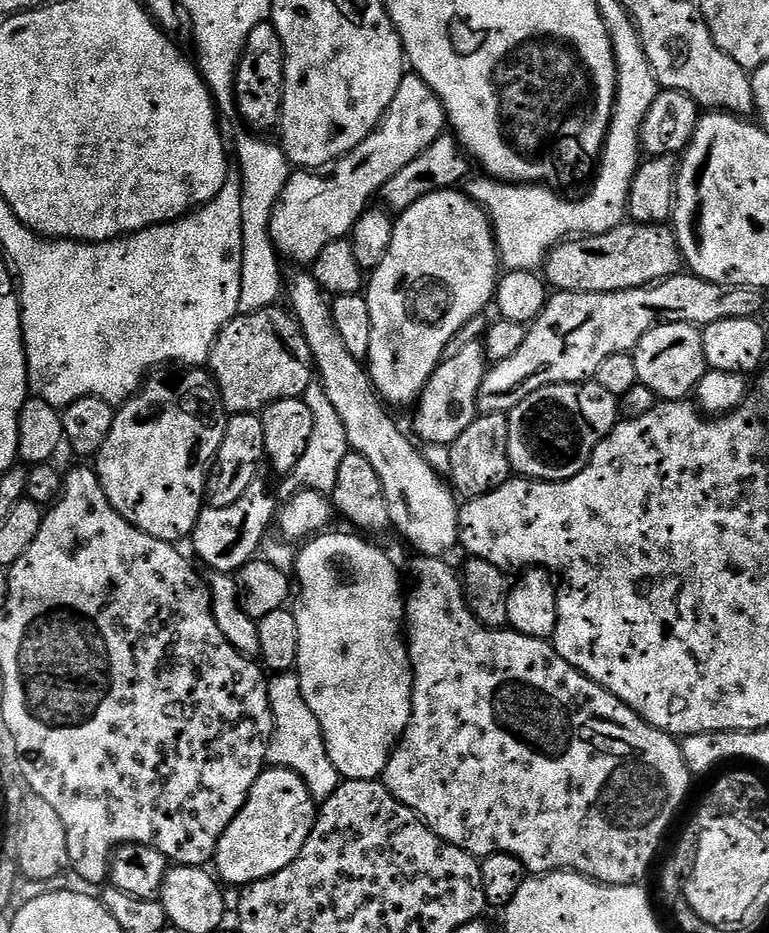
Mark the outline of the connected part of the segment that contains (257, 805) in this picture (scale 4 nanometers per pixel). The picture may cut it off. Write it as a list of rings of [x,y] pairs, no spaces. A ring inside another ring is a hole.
[[[265,767],[254,782],[254,786],[250,786],[250,794],[242,810],[238,810],[234,822],[226,826],[226,834],[222,834],[218,842],[214,857],[215,875],[225,885],[247,886],[278,874],[278,870],[286,870],[286,866],[290,866],[290,862],[294,862],[294,858],[302,854],[302,846],[306,846],[306,838],[310,838],[310,830],[316,821],[317,811],[317,801],[313,800],[310,790],[302,782],[302,778],[298,778],[298,774],[285,768]]]

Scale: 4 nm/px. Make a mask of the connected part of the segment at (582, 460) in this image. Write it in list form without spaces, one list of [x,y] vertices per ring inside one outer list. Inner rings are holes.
[[[594,382],[551,384],[518,402],[507,413],[510,422],[510,462],[517,477],[529,480],[569,480],[588,465],[594,450],[609,436],[621,415],[618,398]]]

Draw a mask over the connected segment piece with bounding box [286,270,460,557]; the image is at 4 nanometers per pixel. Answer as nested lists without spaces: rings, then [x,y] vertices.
[[[300,270],[296,277],[289,279],[286,284],[286,300],[289,300],[290,311],[300,324],[302,334],[306,334],[306,342],[310,342],[312,362],[318,373],[318,382],[326,390],[326,398],[330,398],[330,406],[338,410],[342,417],[342,426],[346,426],[346,438],[351,451],[362,454],[374,466],[378,478],[382,478],[382,490],[386,494],[386,502],[392,519],[391,527],[397,528],[410,543],[417,549],[417,553],[426,556],[443,557],[453,547],[457,547],[460,539],[460,508],[453,489],[442,479],[441,473],[435,472],[424,458],[424,453],[418,447],[415,448],[404,437],[404,432],[392,421],[389,409],[380,398],[379,392],[372,384],[372,378],[368,375],[367,367],[350,350],[346,350],[342,343],[342,334],[338,334],[338,326],[332,324],[332,306],[329,297],[318,286],[318,282],[312,277],[311,271]]]

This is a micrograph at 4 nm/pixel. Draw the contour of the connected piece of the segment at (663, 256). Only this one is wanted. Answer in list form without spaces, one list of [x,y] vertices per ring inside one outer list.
[[[625,222],[597,236],[565,238],[544,261],[542,275],[553,289],[561,292],[621,292],[647,288],[682,272],[682,257],[676,234],[664,224]]]

